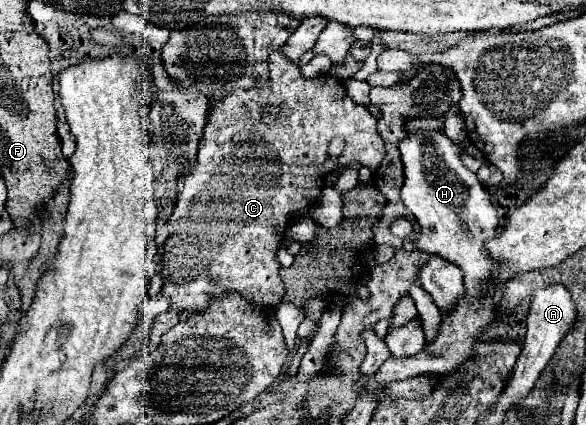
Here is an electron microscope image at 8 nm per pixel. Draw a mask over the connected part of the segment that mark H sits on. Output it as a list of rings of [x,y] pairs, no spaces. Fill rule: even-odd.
[[[418,131],[412,133],[400,145],[402,161],[404,161],[404,185],[402,185],[402,201],[412,211],[416,221],[422,227],[422,235],[418,239],[420,251],[430,255],[440,255],[450,263],[458,265],[464,273],[466,297],[456,305],[456,309],[442,321],[440,335],[434,343],[422,351],[420,357],[414,359],[396,359],[390,357],[378,369],[370,381],[386,383],[396,379],[408,379],[420,373],[436,373],[450,375],[468,359],[474,359],[474,347],[478,337],[498,319],[498,299],[496,295],[496,279],[498,261],[490,257],[486,251],[486,241],[498,235],[498,213],[492,205],[490,193],[478,181],[476,173],[468,171],[460,159],[456,145],[438,131]]]

